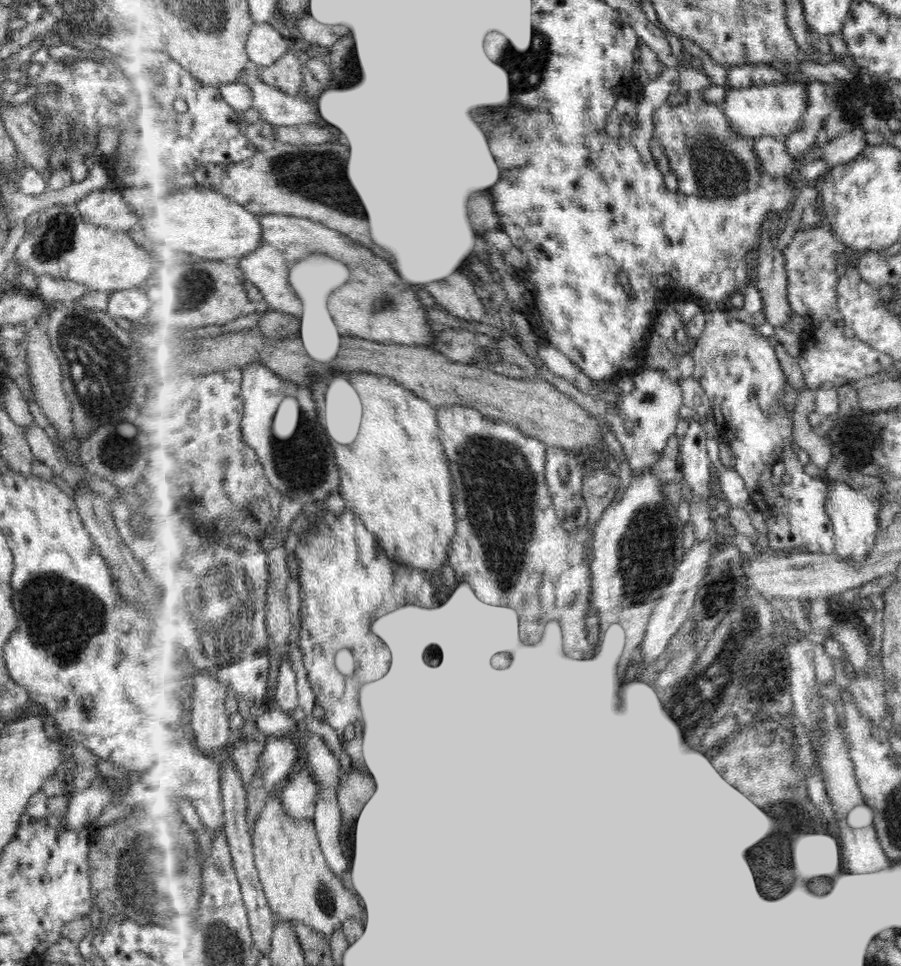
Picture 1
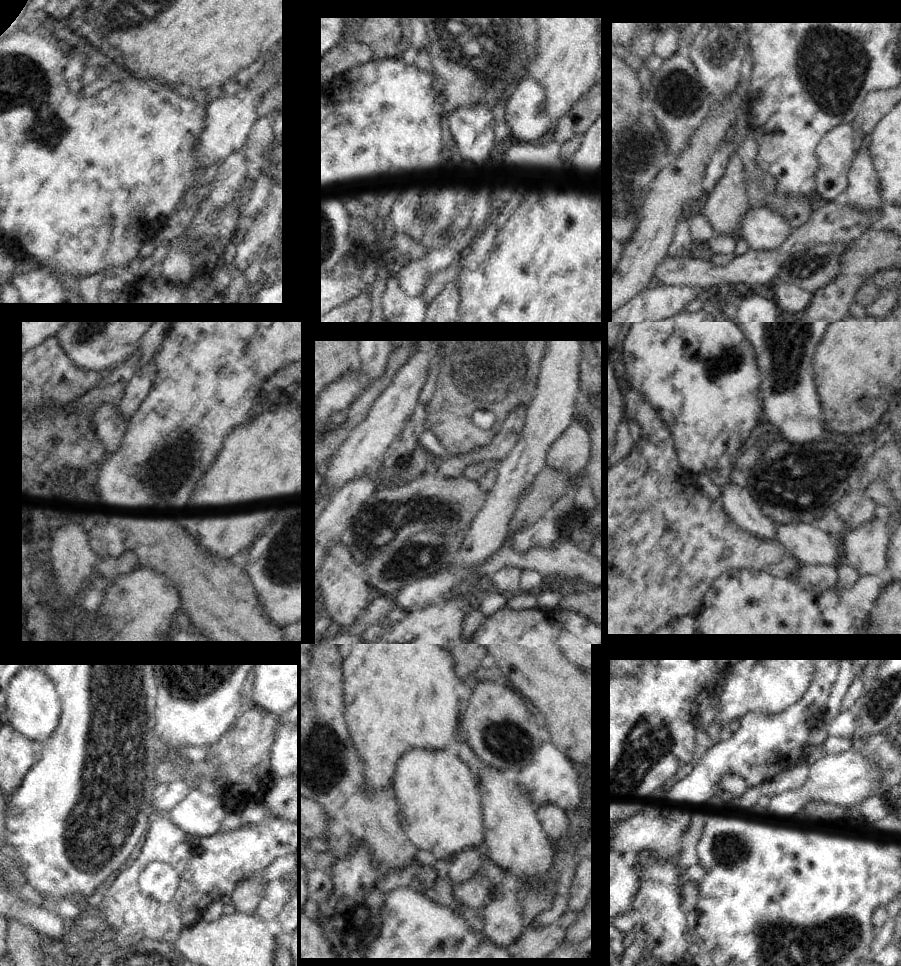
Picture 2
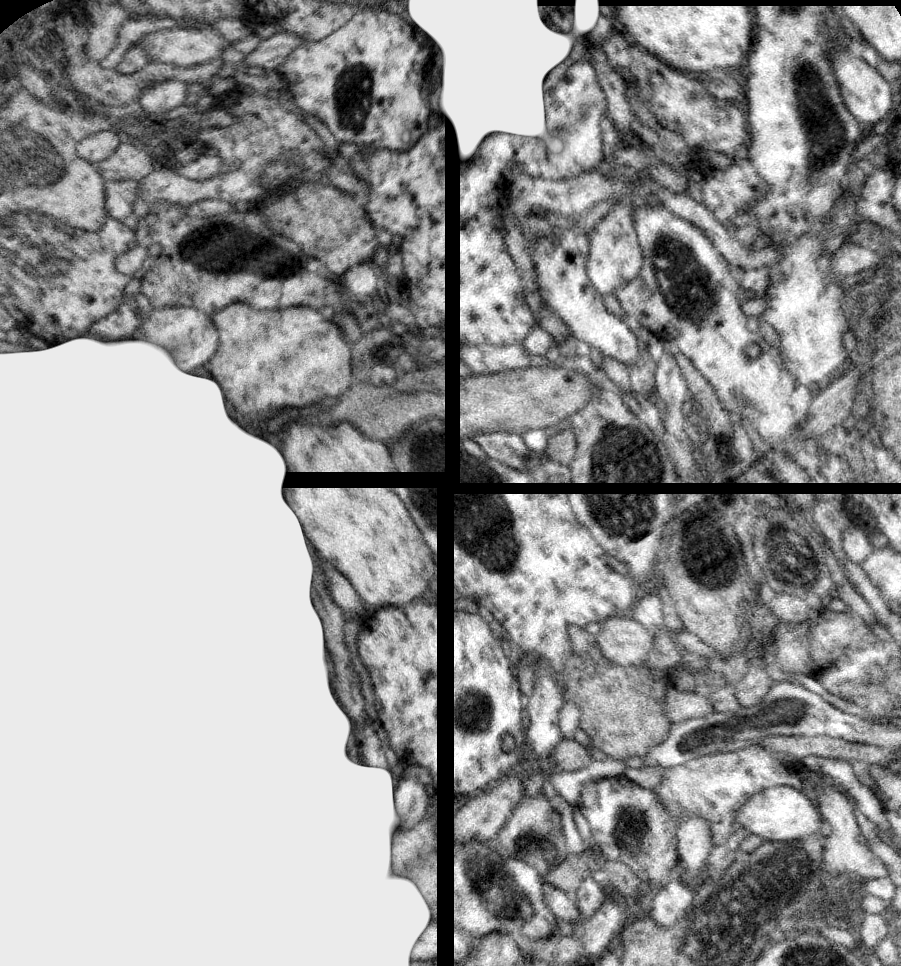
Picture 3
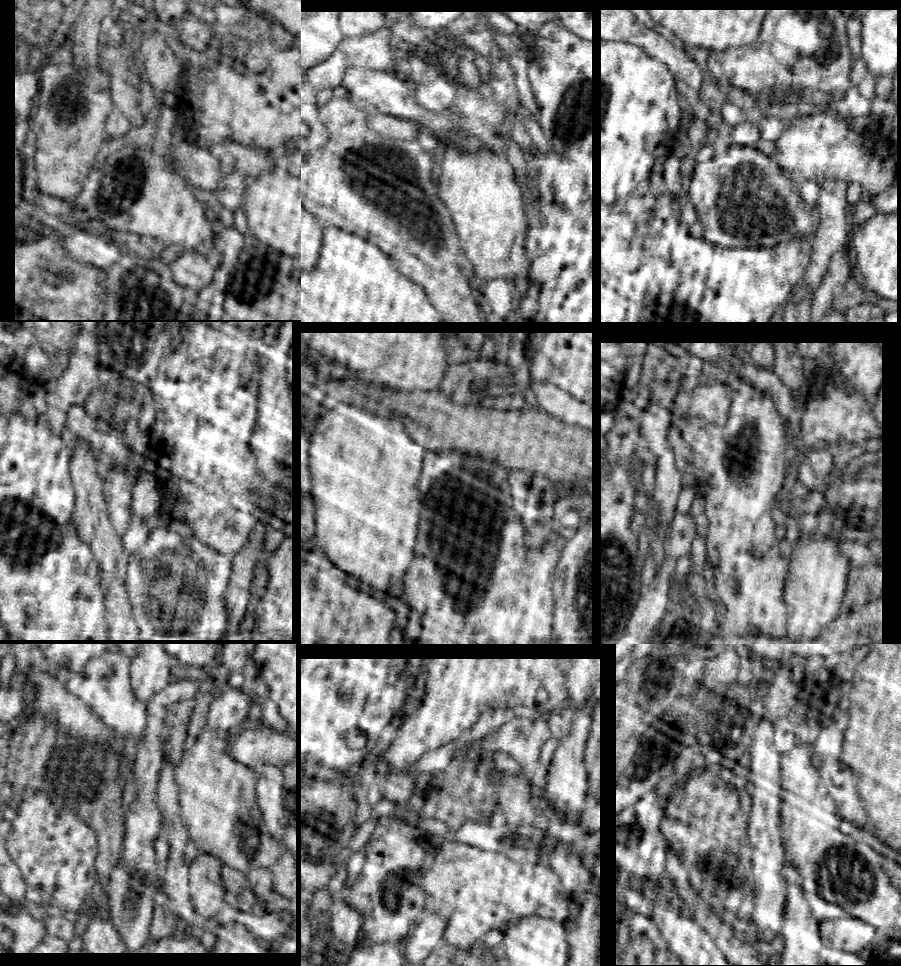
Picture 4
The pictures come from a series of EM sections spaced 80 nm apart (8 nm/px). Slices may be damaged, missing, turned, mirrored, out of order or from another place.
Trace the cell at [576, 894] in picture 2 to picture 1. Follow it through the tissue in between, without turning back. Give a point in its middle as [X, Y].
[50, 289]

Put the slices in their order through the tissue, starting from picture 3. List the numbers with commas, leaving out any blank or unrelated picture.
3, 4, 1, 2

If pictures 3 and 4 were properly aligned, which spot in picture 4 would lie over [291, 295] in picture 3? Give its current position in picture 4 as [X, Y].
[426, 274]

